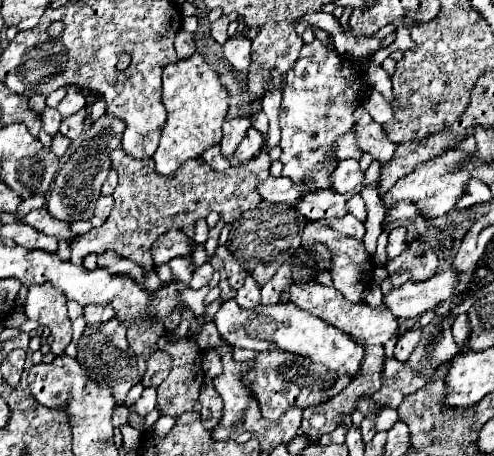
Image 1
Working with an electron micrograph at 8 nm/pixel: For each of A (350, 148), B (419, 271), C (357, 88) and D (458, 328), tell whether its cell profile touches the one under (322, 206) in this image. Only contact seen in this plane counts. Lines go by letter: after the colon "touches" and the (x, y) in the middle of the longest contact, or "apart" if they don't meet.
A: apart
B: apart
C: touches (316, 189)
D: apart

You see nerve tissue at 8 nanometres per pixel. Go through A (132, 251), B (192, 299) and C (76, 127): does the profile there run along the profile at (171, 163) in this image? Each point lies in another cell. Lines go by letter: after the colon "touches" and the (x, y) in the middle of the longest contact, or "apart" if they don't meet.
A: touches (176, 169)
B: apart
C: apart

